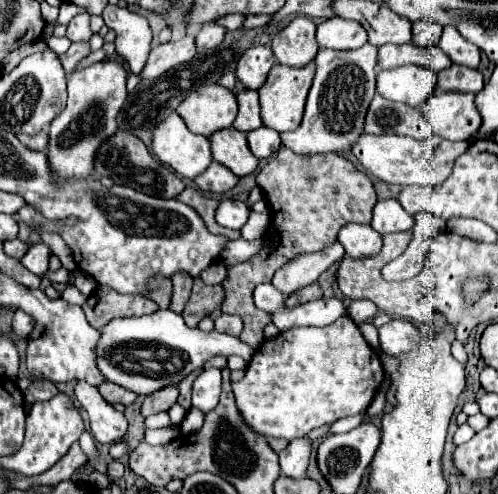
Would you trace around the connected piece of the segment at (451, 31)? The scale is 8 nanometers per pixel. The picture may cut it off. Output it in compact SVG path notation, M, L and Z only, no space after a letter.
M447 26L443 28L443 36L439 42L439 48L455 62L455 64L463 64L469 68L477 68L479 60L481 60L481 50L471 44L469 40L465 40L455 28Z

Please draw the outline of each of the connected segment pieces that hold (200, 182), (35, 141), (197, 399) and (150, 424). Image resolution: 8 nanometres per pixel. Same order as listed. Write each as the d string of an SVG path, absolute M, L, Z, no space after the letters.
M213 162L201 176L195 178L195 184L203 192L227 192L235 188L237 182L239 178L227 166L221 166L219 162Z
M39 132L35 136L17 136L29 150L43 152L47 148L47 132Z
M203 370L193 384L193 406L201 412L211 412L221 396L221 370Z
M157 412L157 414L151 414L145 418L145 428L163 428L167 424L171 424L167 412Z

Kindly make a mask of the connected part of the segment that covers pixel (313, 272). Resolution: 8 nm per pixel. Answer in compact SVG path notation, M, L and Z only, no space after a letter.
M339 242L331 248L323 248L313 254L297 254L293 260L283 264L275 276L273 286L283 292L283 298L289 298L293 292L313 284L321 272L325 272L331 264L339 262L345 256L345 250Z

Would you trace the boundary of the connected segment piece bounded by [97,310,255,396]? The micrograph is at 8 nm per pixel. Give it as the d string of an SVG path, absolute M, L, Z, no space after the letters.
M157 310L149 316L137 318L115 318L101 328L101 340L97 348L99 370L109 382L115 382L135 394L147 396L163 386L179 384L193 370L215 356L241 356L247 364L251 362L255 348L243 342L239 336L227 336L217 330L203 332L189 328L181 314L173 310Z

